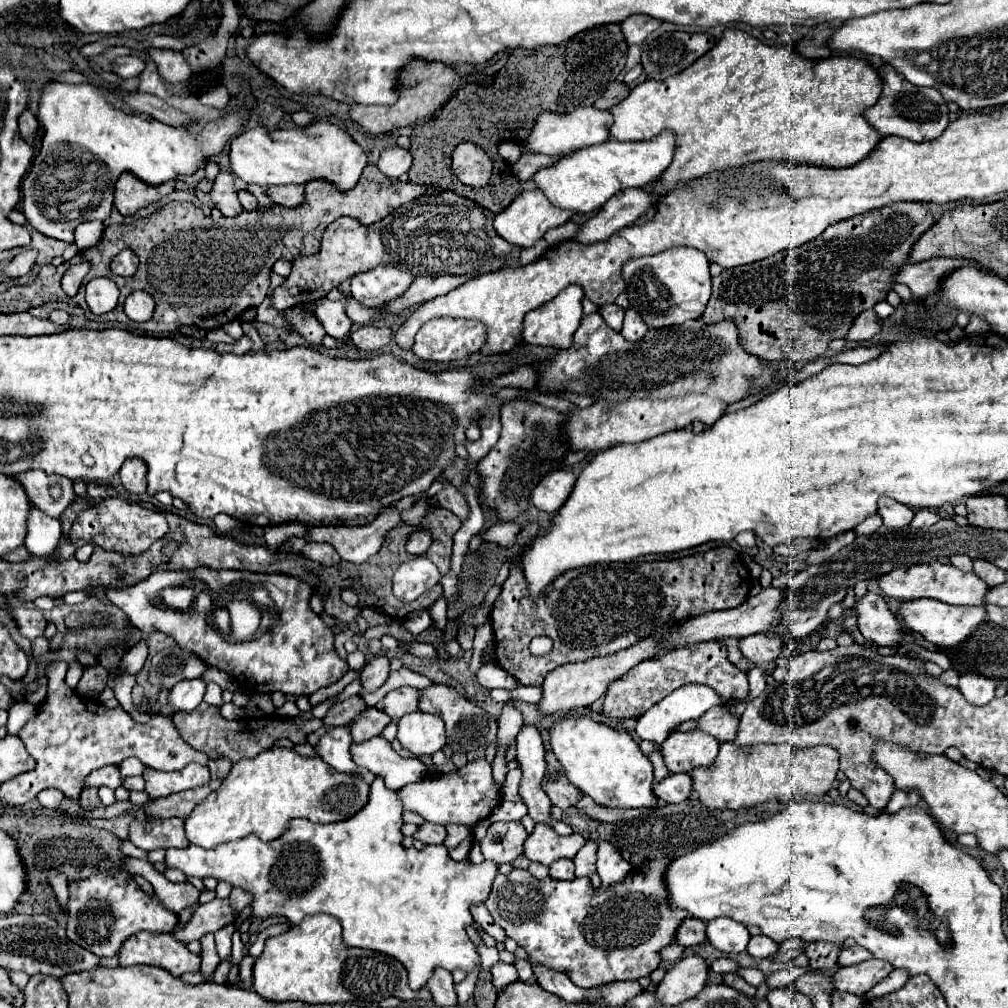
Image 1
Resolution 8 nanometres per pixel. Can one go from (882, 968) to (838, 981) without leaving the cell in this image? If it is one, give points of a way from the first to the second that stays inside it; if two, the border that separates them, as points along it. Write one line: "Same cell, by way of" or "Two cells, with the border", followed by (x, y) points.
Same cell, by way of (859, 978)

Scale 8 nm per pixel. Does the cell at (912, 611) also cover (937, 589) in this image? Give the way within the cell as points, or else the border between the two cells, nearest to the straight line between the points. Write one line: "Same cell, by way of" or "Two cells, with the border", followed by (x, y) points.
Two cells, with the border (901, 603), (932, 598), (933, 600), (939, 600), (939, 602), (955, 606), (984, 605)

